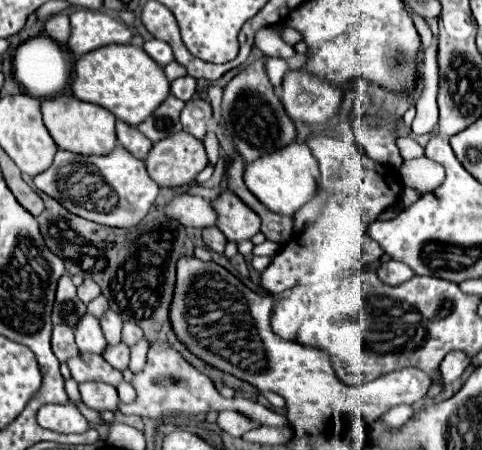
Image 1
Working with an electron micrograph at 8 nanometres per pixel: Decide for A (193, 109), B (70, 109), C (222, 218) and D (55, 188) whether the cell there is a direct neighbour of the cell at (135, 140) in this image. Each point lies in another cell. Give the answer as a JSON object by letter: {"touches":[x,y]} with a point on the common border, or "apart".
{"A":"apart","B":{"touches":[115,132]},"C":"apart","D":{"touches":[129,151]}}

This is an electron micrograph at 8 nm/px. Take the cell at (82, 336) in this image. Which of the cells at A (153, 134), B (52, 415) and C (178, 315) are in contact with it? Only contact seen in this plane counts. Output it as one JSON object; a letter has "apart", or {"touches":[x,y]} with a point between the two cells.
{"A":"apart","B":"apart","C":"apart"}

